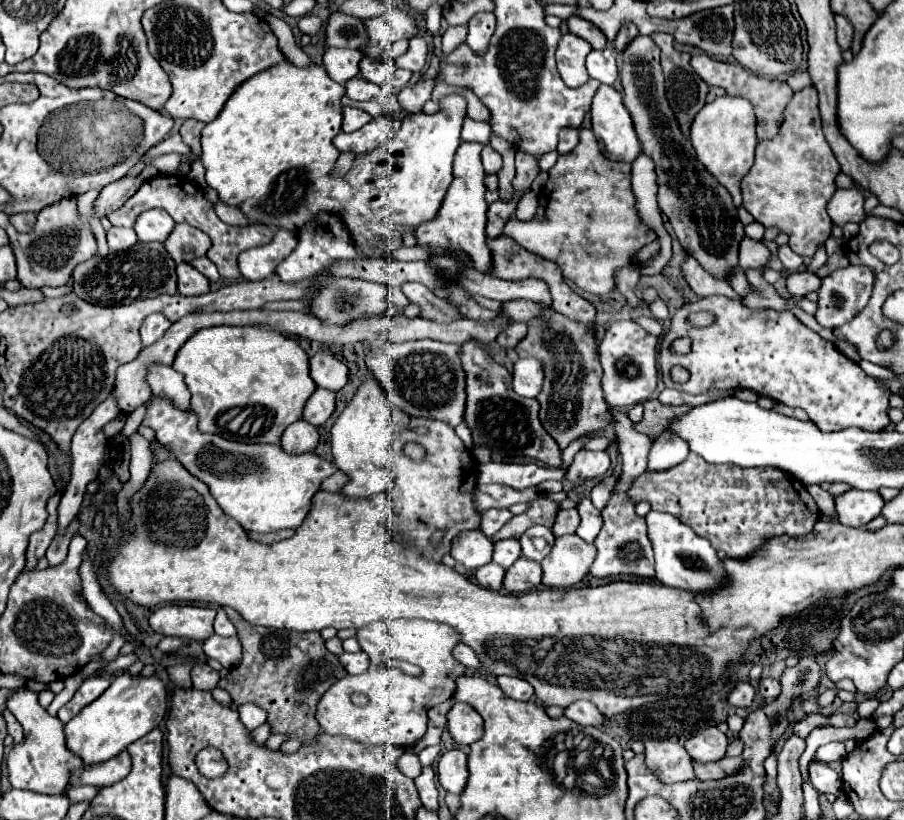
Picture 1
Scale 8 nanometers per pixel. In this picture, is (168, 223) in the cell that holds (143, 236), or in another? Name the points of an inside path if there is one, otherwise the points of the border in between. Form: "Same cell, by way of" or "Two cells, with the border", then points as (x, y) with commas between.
Same cell, by way of (156, 233)

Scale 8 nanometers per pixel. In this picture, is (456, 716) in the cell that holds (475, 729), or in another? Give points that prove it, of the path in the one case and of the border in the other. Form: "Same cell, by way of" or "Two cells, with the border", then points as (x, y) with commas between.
Same cell, by way of (466, 720)

